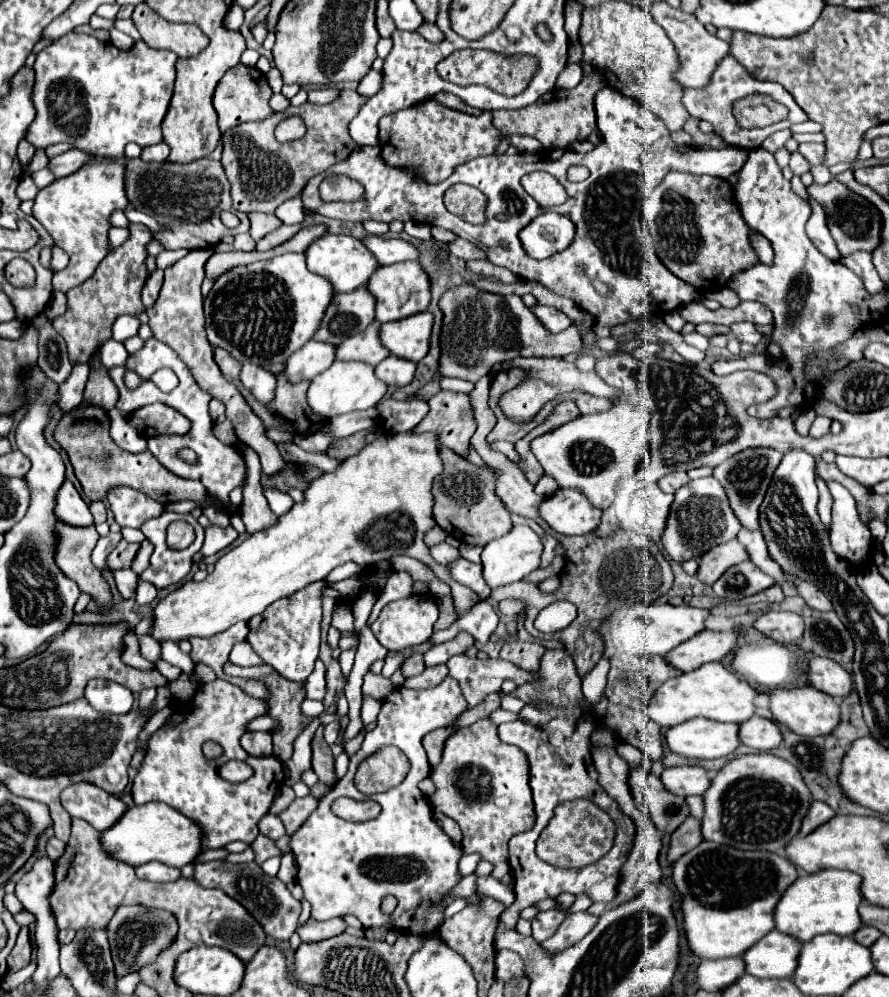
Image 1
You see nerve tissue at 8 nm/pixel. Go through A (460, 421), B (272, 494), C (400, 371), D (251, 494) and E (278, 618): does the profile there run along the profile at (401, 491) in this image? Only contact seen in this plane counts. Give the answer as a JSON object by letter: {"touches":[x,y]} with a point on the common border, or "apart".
{"A":{"touches":[426,433]},"B":{"touches":[286,511]},"C":"apart","D":{"touches":[266,527]},"E":{"touches":[289,595]}}

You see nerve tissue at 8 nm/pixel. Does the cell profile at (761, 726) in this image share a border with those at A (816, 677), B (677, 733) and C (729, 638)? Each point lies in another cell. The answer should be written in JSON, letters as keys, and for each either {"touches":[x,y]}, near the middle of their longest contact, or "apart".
{"A":"apart","B":{"touches":[738,733]},"C":"apart"}

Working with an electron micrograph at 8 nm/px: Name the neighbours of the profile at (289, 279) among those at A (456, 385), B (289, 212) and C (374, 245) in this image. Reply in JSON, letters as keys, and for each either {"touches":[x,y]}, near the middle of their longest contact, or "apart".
{"A":"apart","B":"apart","C":"apart"}

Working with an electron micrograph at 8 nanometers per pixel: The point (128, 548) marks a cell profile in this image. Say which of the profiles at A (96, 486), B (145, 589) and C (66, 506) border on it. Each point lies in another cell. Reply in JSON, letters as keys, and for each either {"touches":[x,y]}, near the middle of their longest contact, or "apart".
{"A":"apart","B":"apart","C":"apart"}

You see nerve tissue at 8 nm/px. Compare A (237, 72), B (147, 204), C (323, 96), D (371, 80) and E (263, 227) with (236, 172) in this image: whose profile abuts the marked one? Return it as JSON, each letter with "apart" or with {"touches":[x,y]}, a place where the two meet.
{"A":{"touches":[247,121]},"B":{"touches":[228,184]},"C":{"touches":[326,103]},"D":{"touches":[360,94]},"E":{"touches":[261,212]}}

